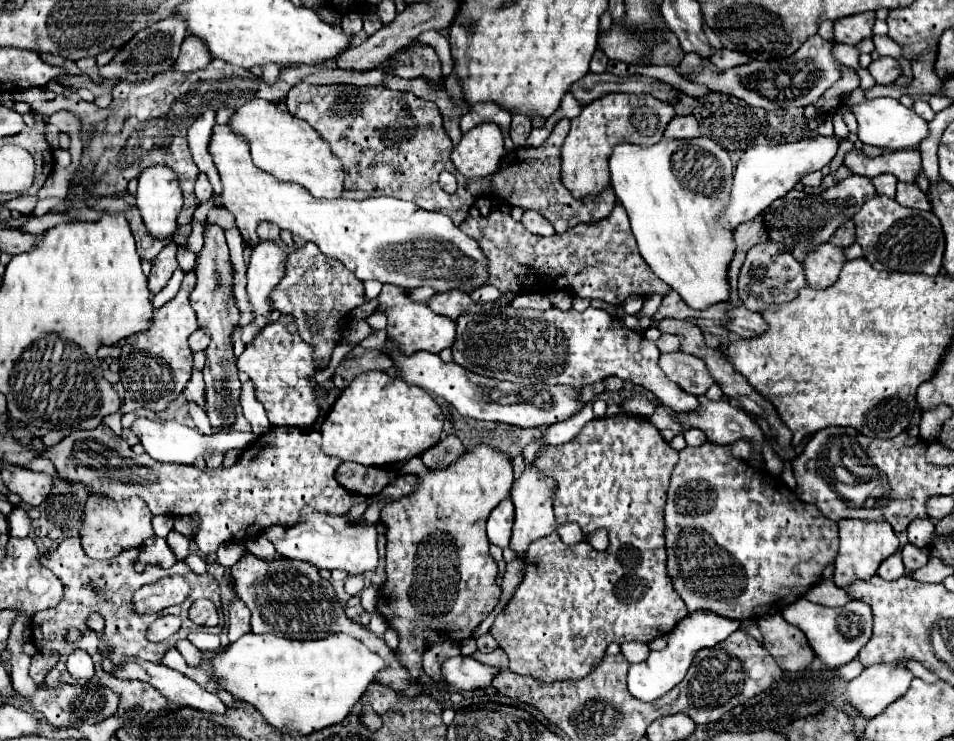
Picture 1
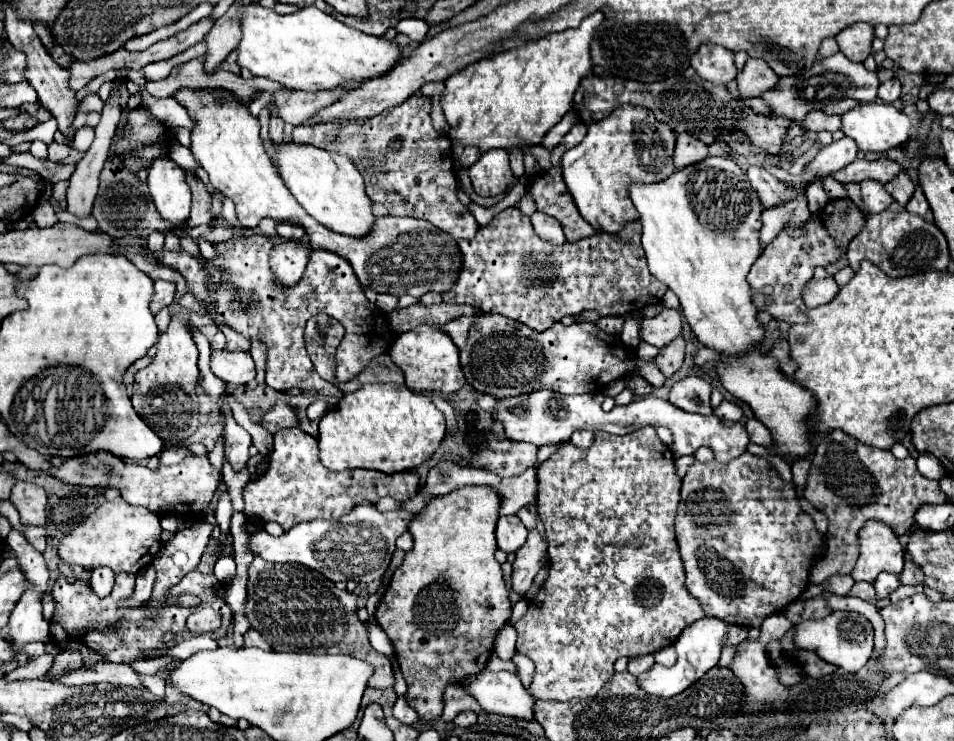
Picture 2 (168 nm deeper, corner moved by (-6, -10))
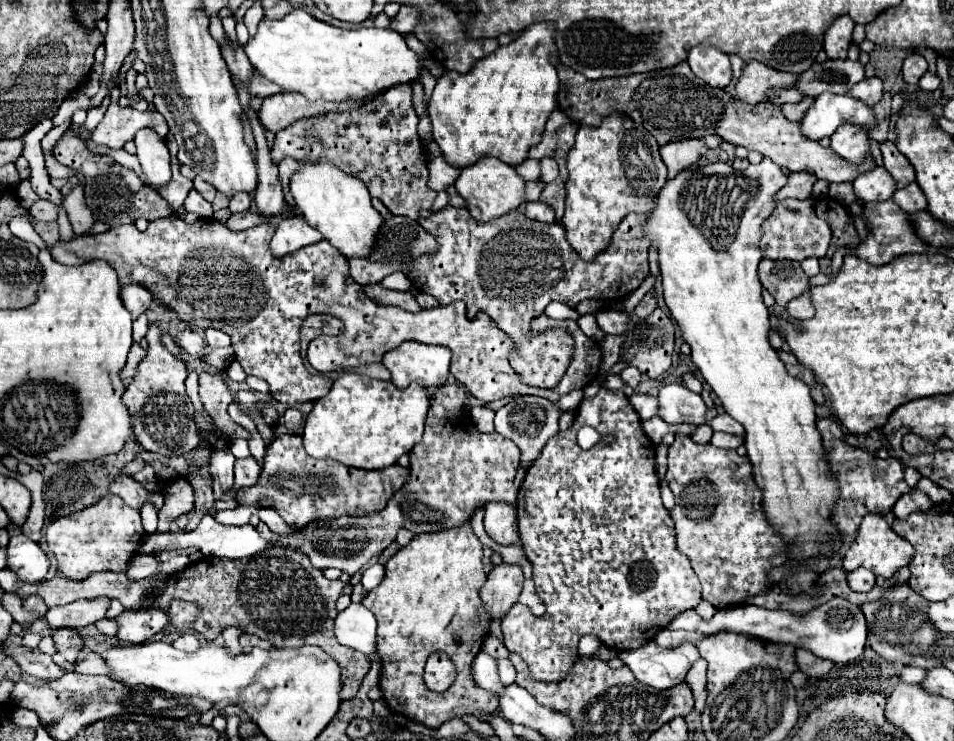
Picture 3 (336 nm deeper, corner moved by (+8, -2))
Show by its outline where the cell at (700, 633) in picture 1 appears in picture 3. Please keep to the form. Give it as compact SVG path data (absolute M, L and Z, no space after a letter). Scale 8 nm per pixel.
M650 641L634 651L620 651L618 657L632 669L638 681L664 691L680 685L700 655L694 643L664 649Z

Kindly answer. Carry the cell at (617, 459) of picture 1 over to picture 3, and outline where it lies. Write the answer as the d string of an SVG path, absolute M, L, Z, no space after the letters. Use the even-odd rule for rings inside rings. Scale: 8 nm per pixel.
M602 387L594 397L580 403L572 427L552 437L526 471L518 491L518 527L524 555L534 569L536 593L544 601L546 613L536 617L528 607L518 603L502 619L502 633L506 649L518 653L528 663L534 679L562 679L578 659L578 641L582 635L594 635L616 651L636 649L652 641L676 615L700 603L700 581L692 571L690 559L676 547L674 523L660 499L652 445L624 391ZM584 425L596 429L602 437L612 435L614 439L610 443L598 441L592 449L584 451L576 443L576 433Z

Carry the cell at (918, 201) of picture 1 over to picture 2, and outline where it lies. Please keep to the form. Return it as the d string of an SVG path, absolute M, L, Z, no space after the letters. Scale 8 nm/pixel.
M916 187L916 191L914 191L912 199L908 201L906 209L908 209L910 213L914 213L914 215L918 215L918 217L922 217L922 219L924 219L924 221L928 221L928 223L932 223L932 221L934 221L934 219L932 219L932 211L930 211L930 207L928 207L928 201L924 199L924 193L922 193L922 189L920 189L920 187Z

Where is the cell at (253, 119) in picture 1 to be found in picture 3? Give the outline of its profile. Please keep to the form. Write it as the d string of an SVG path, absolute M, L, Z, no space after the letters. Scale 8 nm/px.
M330 161L302 163L302 171L292 177L290 191L296 199L296 211L346 259L370 257L384 219L372 207L370 193L360 179L342 173Z

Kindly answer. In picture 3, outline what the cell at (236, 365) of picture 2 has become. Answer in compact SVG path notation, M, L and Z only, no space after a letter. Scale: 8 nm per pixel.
M184 329L184 331L180 331L178 335L176 335L176 343L186 351L186 353L190 353L192 357L204 357L204 353L206 353L206 343L202 341L202 335L198 335L198 333L194 333L192 329Z

